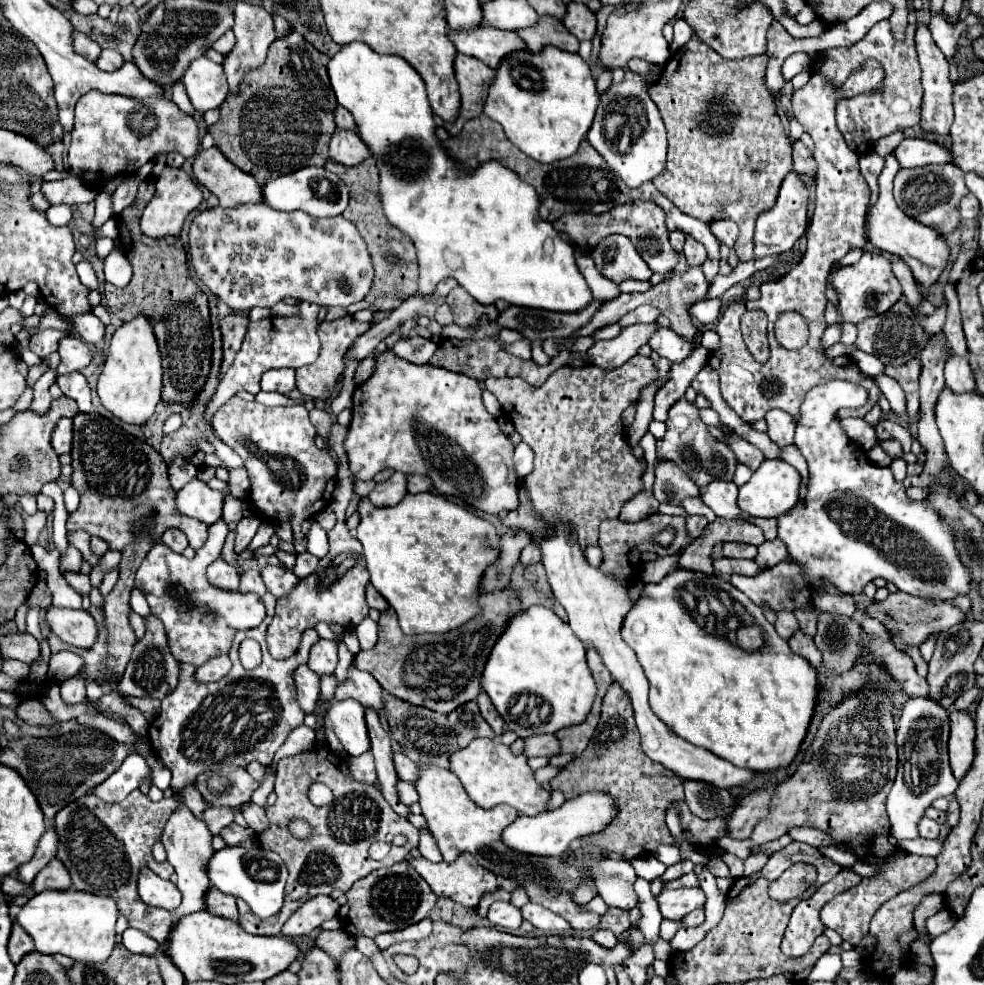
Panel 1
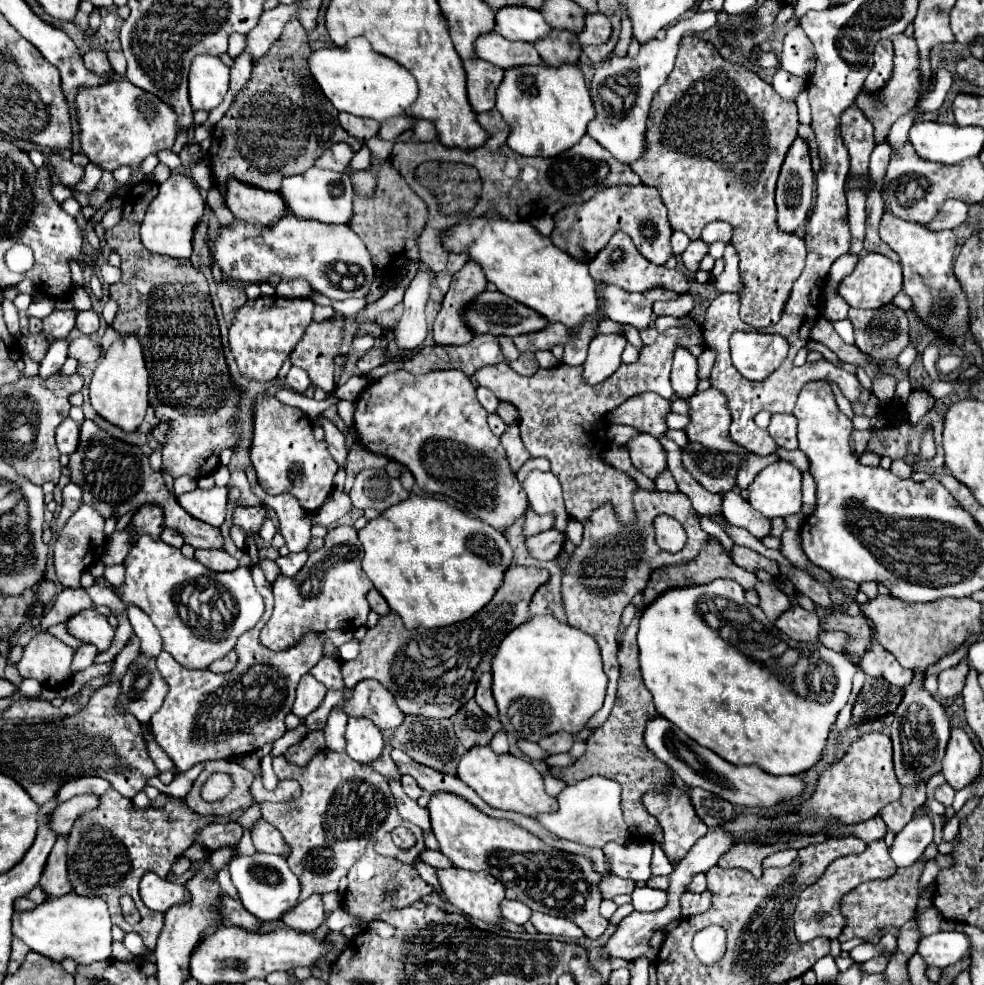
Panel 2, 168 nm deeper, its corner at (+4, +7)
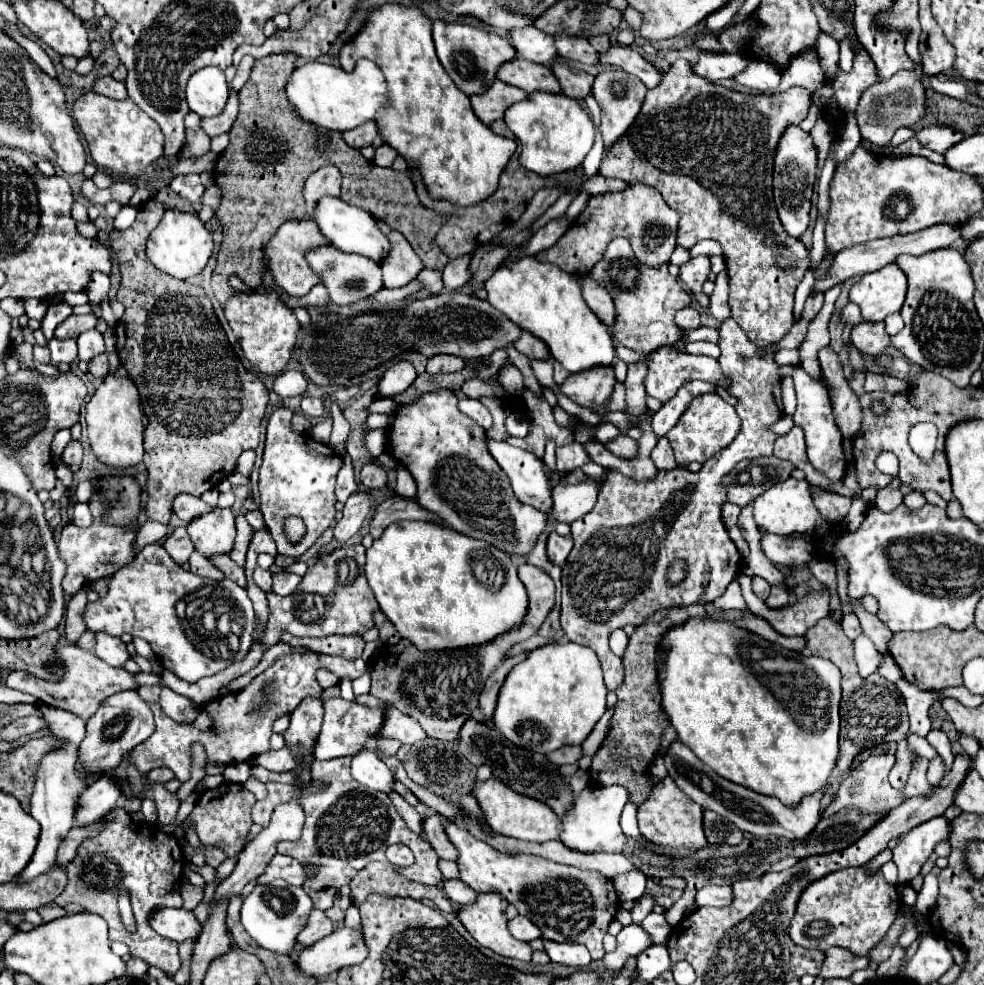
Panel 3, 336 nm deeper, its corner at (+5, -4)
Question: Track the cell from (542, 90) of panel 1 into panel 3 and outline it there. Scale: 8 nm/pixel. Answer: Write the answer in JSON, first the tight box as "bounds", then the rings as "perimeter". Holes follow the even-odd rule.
{"bounds":[505,93,595,175],"perimeter":[[[531,93],[527,99],[507,109],[505,123],[521,141],[521,165],[537,175],[555,175],[577,169],[591,151],[595,139],[595,127],[587,111],[579,101],[565,95]]]}

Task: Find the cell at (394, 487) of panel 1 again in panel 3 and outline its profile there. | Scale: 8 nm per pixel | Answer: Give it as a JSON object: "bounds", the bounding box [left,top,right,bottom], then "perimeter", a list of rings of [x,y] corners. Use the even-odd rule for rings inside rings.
{"bounds":[333,491,375,547],"perimeter":[[[365,491],[351,495],[351,499],[343,507],[341,521],[337,521],[337,525],[333,527],[333,539],[335,539],[337,547],[345,545],[359,531],[363,519],[369,515],[373,503],[375,501]]]}

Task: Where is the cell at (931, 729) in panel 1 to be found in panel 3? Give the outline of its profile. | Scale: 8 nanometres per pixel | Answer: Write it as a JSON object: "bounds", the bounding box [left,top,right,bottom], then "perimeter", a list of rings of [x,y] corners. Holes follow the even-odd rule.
{"bounds":[909,735,937,759],"perimeter":[[[909,735],[909,747],[913,747],[913,753],[919,755],[919,757],[925,757],[925,759],[933,759],[937,757],[935,749],[927,743],[925,737],[917,737],[917,735]]]}

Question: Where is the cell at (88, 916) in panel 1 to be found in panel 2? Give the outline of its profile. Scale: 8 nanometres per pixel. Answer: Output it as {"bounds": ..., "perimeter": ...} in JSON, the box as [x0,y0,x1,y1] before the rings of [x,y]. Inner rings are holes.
{"bounds":[12,892,112,964],"perimeter":[[[72,892],[60,898],[48,898],[46,902],[42,902],[32,910],[14,912],[12,918],[12,934],[20,938],[24,944],[28,944],[30,950],[56,962],[60,962],[66,956],[72,958],[76,964],[92,964],[110,958],[112,956],[110,928],[112,928],[110,912],[104,900],[76,896]]]}

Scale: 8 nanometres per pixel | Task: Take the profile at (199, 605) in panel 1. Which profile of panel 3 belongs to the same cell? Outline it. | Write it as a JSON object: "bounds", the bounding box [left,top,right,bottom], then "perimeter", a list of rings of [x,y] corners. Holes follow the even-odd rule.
{"bounds":[85,545,253,683],"perimeter":[[[161,545],[143,547],[135,559],[119,569],[105,597],[87,603],[85,623],[91,631],[103,631],[113,637],[129,633],[145,639],[155,651],[163,669],[173,671],[187,683],[197,683],[201,677],[215,675],[235,661],[245,659],[253,645],[253,603],[239,585],[229,579],[213,581],[177,565]],[[211,617],[209,625],[203,619]],[[227,619],[229,633],[221,631],[219,623]]]}

